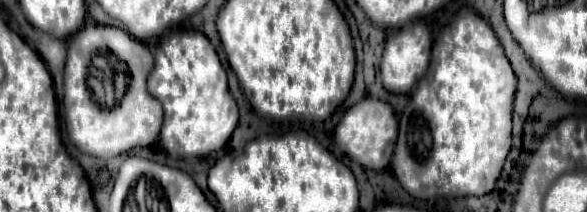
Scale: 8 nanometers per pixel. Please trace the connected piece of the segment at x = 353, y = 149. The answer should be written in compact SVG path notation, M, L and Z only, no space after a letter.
M365 97L353 107L349 107L341 117L339 125L335 127L337 147L345 155L361 163L365 169L373 169L373 171L381 171L389 165L395 149L395 141L397 141L397 117L393 113L393 107L377 97Z

